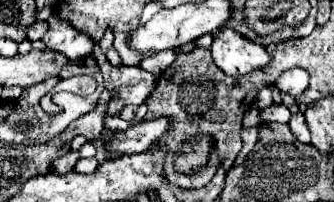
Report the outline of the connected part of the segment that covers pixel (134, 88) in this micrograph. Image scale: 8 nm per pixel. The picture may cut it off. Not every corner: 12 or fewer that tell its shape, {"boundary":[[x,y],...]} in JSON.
{"boundary":[[95,45],[93,57],[113,91],[105,117],[141,105],[157,77],[141,67],[113,67]]}

